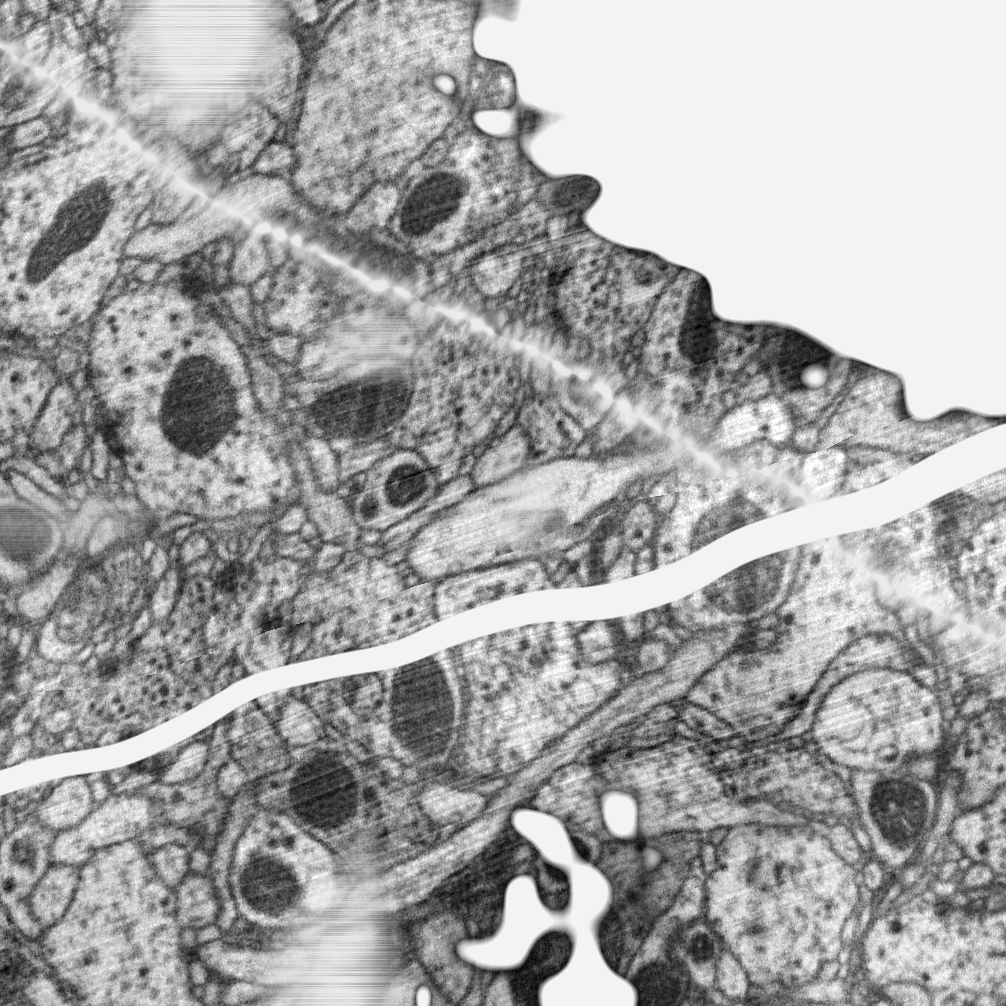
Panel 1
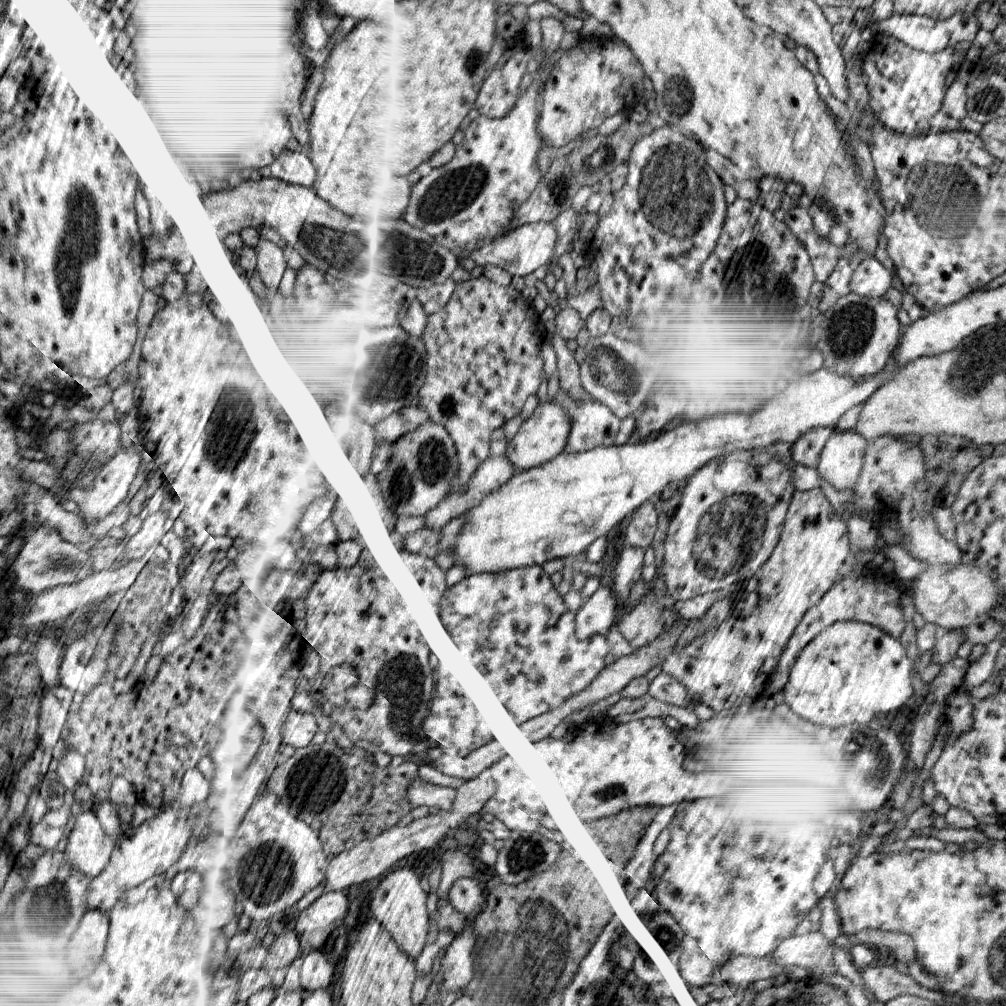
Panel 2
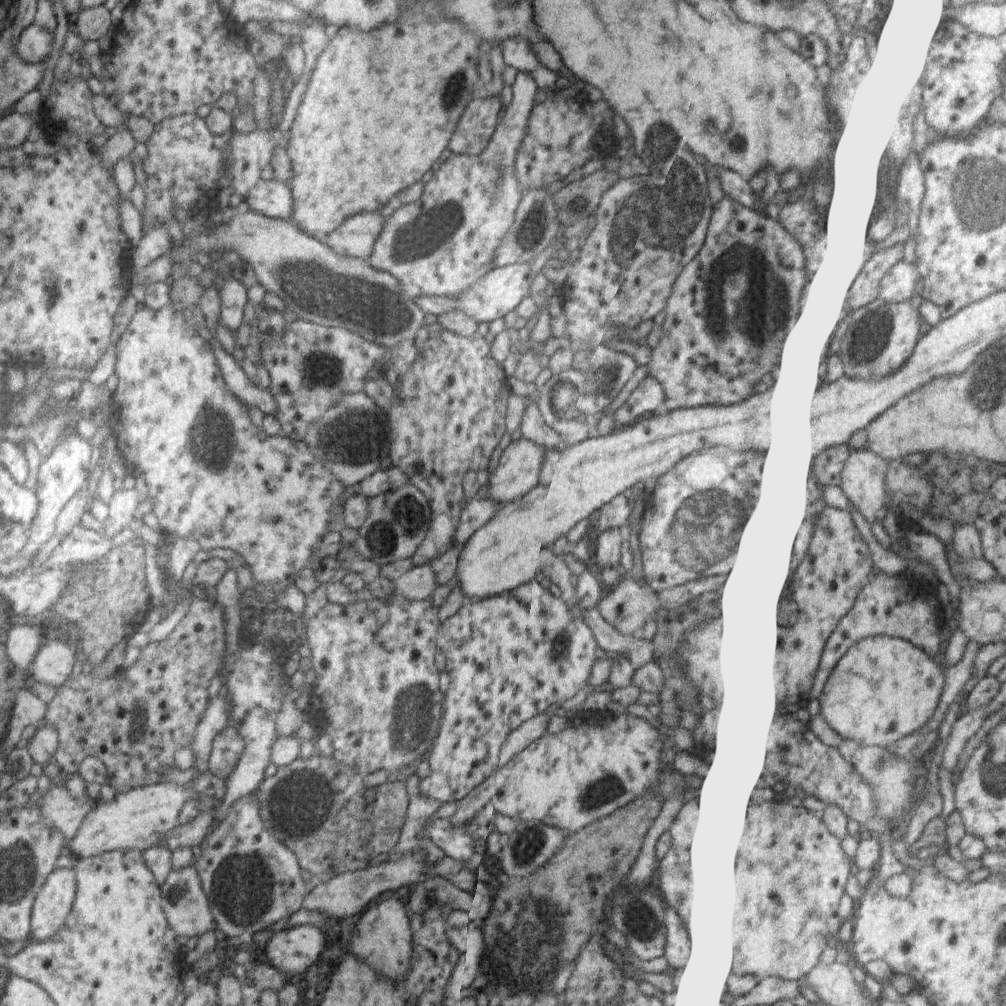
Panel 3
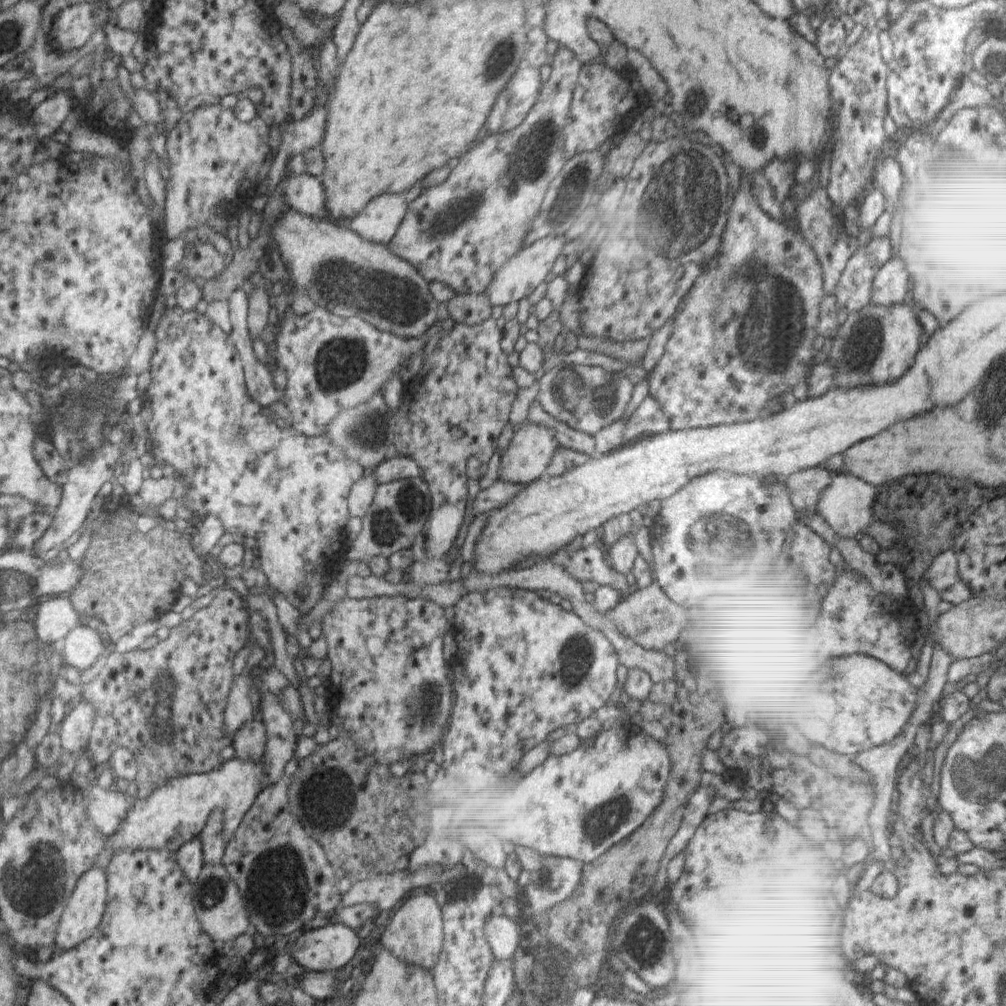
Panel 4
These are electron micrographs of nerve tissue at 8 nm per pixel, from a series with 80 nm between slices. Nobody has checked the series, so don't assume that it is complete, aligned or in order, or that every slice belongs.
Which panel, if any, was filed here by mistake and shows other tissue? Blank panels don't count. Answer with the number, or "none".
none

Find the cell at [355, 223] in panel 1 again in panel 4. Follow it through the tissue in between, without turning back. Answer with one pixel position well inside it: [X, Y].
[379, 221]

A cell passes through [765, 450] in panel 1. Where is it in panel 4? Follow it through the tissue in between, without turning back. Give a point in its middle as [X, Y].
[806, 485]

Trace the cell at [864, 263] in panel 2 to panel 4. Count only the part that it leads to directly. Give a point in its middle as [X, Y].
[892, 285]

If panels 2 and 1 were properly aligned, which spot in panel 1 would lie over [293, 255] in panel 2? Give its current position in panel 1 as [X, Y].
[286, 255]

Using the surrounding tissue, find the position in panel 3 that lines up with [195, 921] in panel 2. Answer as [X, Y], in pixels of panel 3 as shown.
[157, 904]

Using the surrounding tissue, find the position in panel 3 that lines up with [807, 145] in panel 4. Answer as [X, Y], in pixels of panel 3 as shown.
[795, 151]

